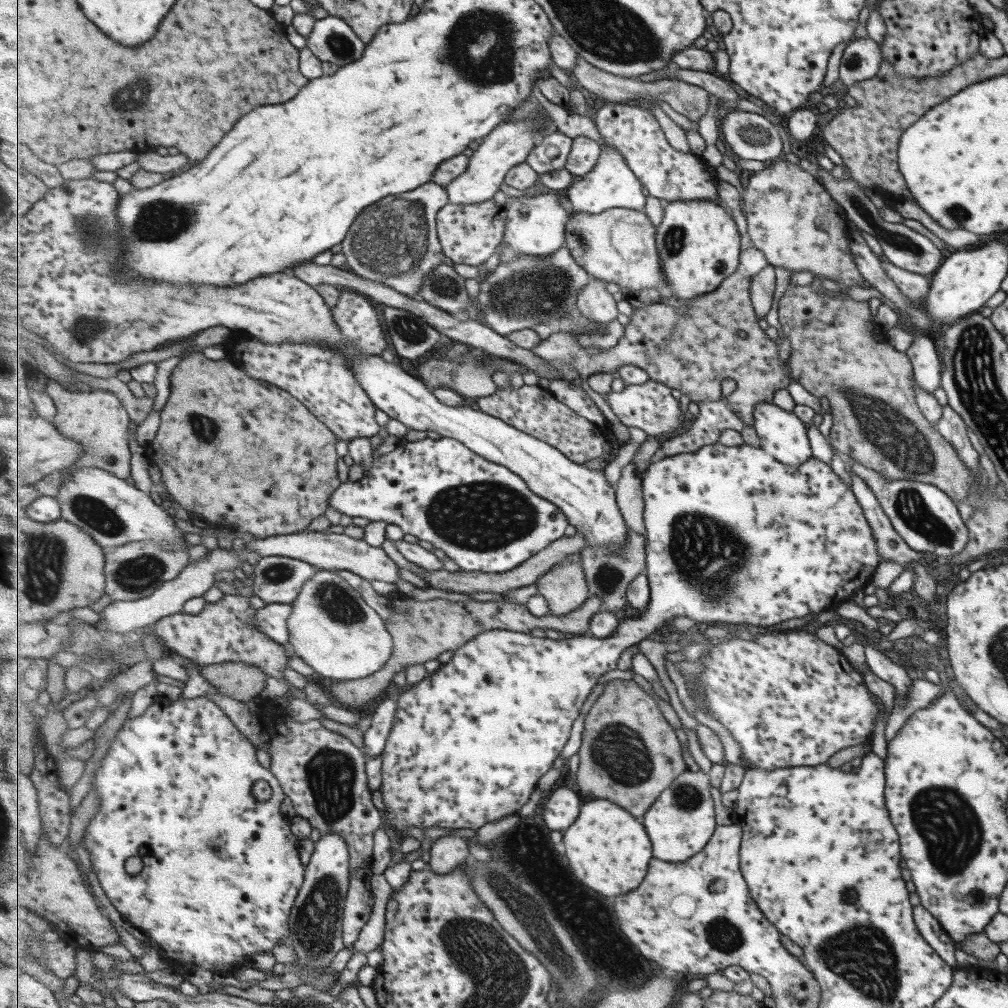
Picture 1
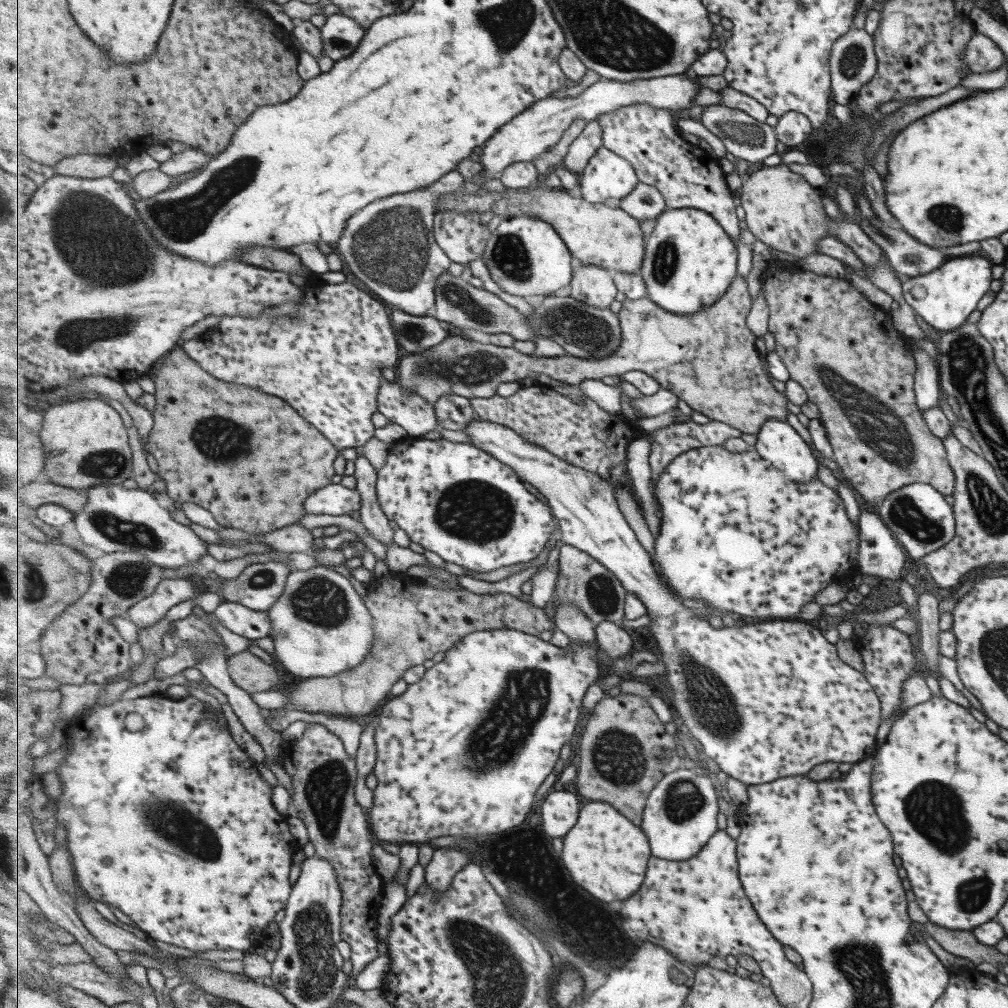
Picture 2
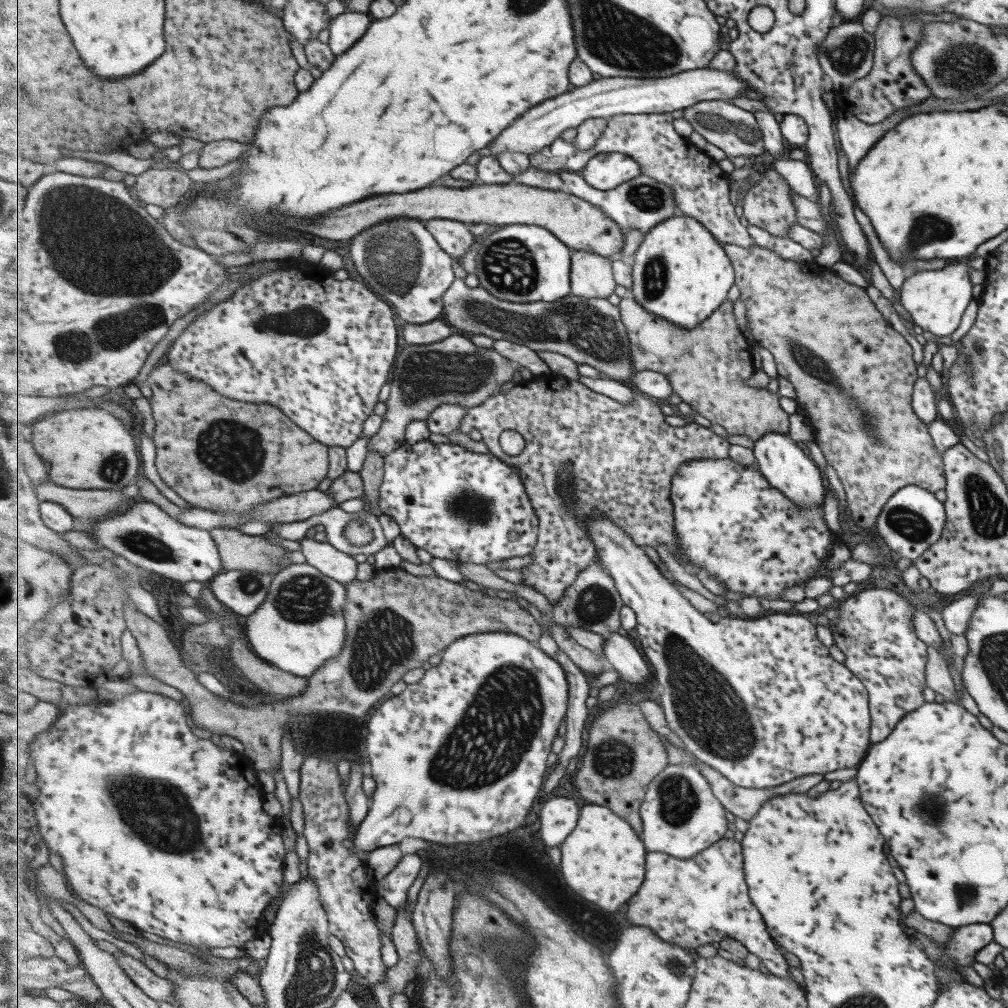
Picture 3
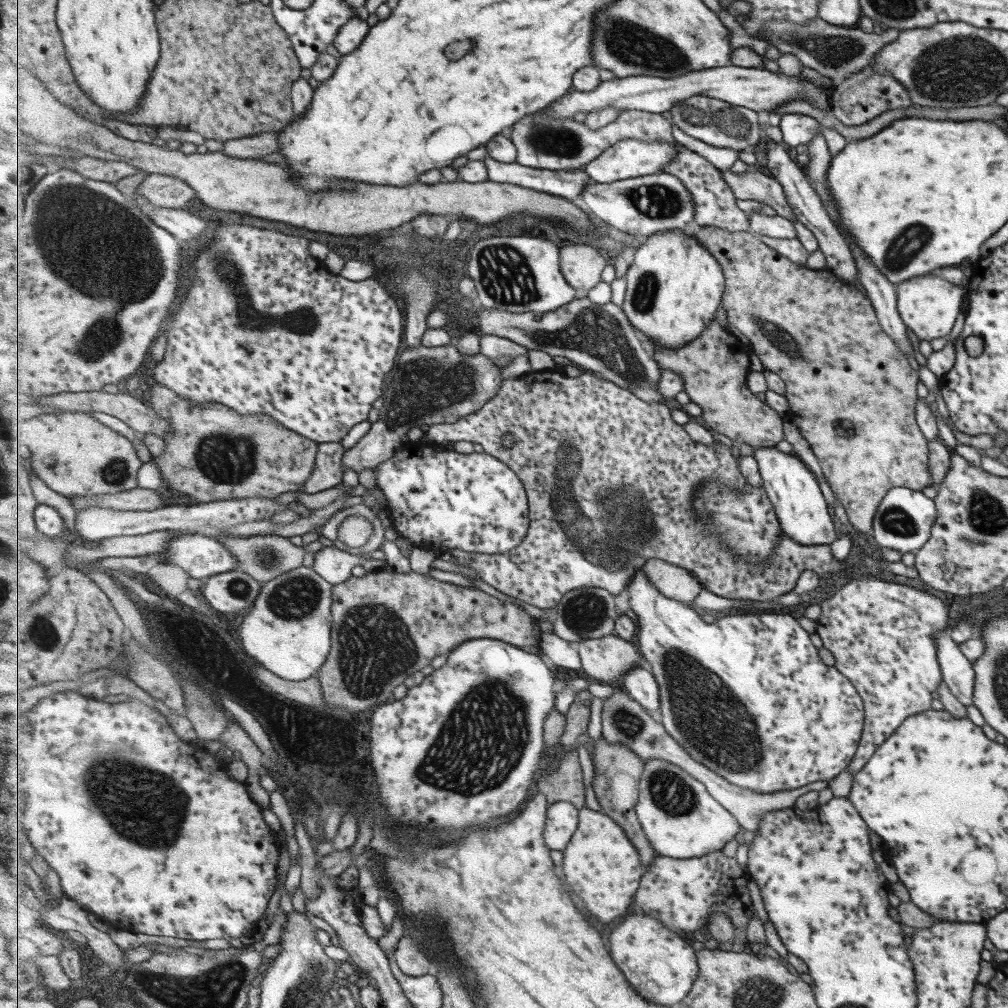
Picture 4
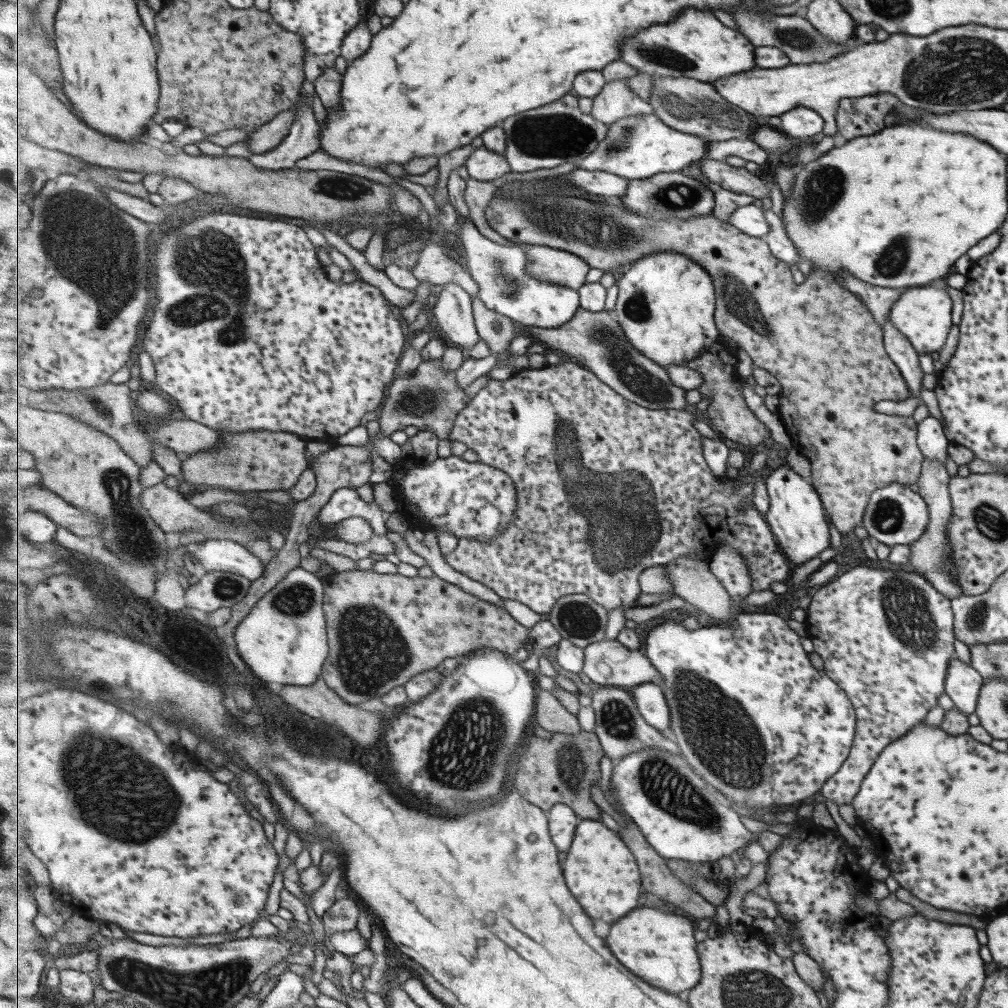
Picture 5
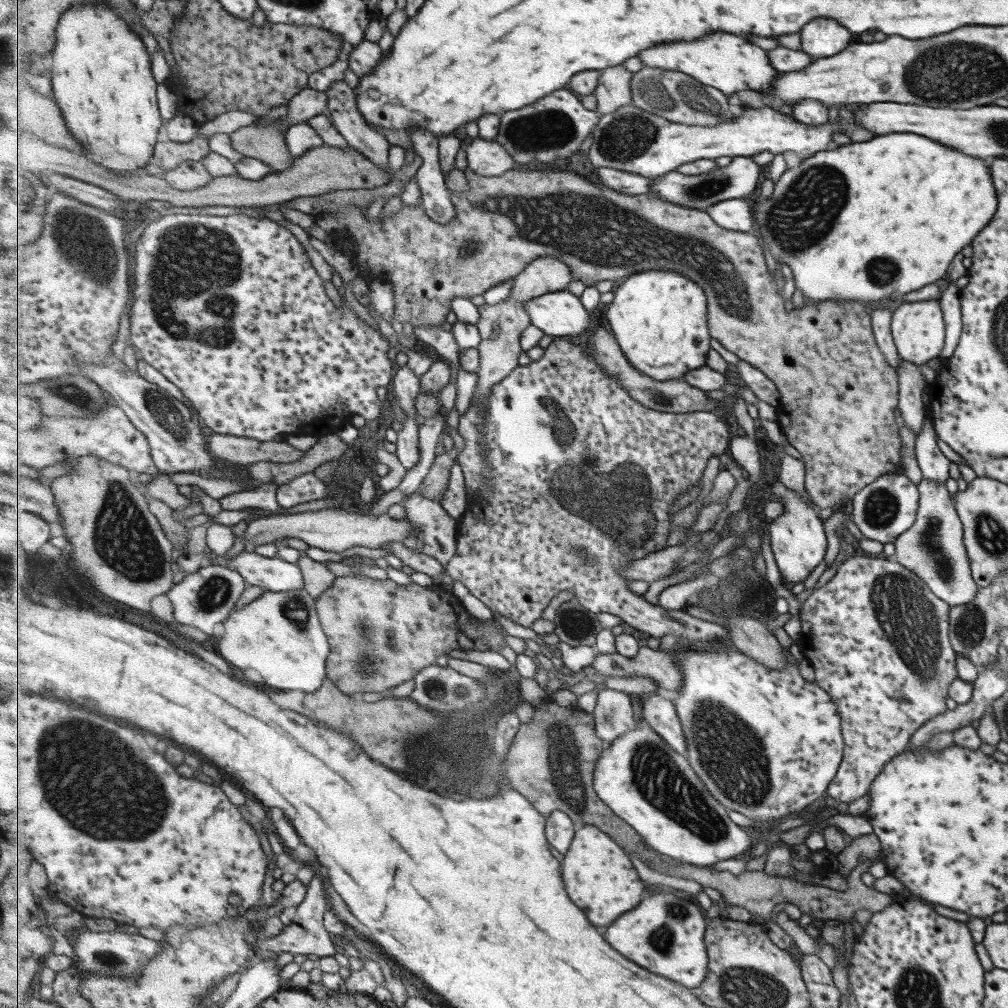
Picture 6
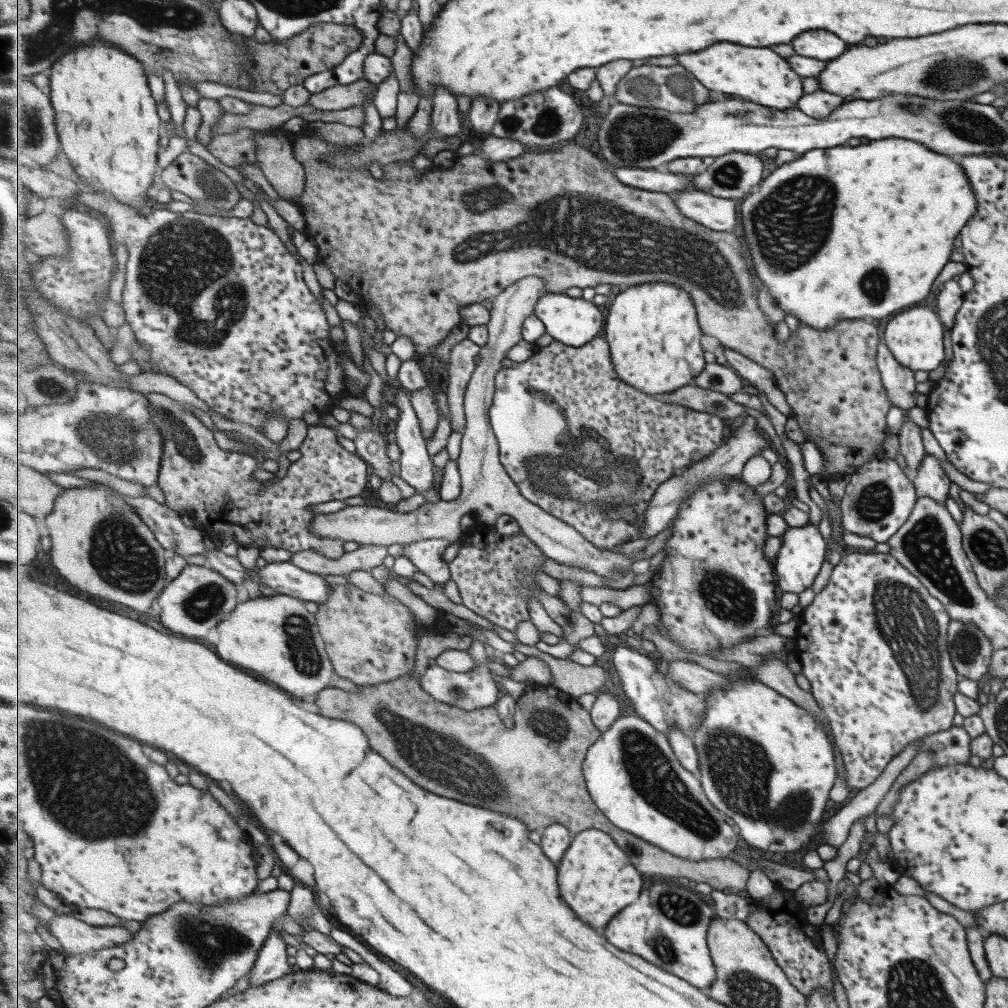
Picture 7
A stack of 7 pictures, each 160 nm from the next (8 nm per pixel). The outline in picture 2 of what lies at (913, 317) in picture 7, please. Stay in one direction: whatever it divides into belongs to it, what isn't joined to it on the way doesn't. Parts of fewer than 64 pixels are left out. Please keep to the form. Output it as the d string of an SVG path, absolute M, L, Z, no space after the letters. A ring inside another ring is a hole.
M958 256L948 258L940 268L917 277L909 277L901 284L903 302L907 304L931 328L941 333L949 332L966 322L971 312L976 310L979 299L989 291L992 262L983 256Z

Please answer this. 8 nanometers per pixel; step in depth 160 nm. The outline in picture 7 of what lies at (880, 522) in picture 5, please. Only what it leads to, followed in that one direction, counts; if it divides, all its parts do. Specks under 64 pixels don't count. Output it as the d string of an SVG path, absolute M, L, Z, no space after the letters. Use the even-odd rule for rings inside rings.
M871 458L850 474L840 500L841 526L844 532L867 536L875 542L887 539L905 522L916 501L912 479L894 459Z

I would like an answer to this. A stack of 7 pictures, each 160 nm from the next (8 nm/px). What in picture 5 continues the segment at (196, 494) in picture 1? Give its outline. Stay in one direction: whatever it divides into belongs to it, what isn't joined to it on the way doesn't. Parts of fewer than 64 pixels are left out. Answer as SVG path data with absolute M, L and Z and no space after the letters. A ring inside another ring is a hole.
M218 431L220 445L210 451L189 455L182 462L182 473L189 484L213 488L262 491L290 490L308 469L310 441L287 431Z

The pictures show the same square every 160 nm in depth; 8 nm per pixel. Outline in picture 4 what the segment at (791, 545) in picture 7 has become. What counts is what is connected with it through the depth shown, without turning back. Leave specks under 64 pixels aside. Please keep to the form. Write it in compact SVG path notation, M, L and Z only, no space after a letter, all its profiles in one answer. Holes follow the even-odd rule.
M775 447L758 448L754 457L758 460L763 485L774 504L783 534L801 546L831 545L835 540L835 528L831 524L831 516L827 512L827 504L819 492L815 476L805 464Z

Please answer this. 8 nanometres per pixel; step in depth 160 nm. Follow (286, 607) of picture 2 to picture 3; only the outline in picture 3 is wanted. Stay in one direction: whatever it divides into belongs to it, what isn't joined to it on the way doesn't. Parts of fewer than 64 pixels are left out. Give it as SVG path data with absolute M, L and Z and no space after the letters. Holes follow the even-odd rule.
M307 562L292 564L275 575L270 594L258 611L243 619L243 634L250 648L263 660L308 679L343 652L347 601L346 583L323 574Z

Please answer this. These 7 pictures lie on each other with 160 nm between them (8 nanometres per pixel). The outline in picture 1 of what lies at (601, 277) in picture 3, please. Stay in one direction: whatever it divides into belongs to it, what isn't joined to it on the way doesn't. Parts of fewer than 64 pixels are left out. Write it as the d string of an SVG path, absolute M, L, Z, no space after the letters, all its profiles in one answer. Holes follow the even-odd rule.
M591 278L591 283L579 293L579 311L595 322L613 322L619 318L617 300L607 289L607 282Z

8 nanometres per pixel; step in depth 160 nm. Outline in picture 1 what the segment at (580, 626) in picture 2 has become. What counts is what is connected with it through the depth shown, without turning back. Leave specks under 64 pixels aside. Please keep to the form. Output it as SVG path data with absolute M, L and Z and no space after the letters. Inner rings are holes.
M581 561L557 563L536 582L538 593L549 603L553 615L563 616L581 608L590 597L589 583Z

